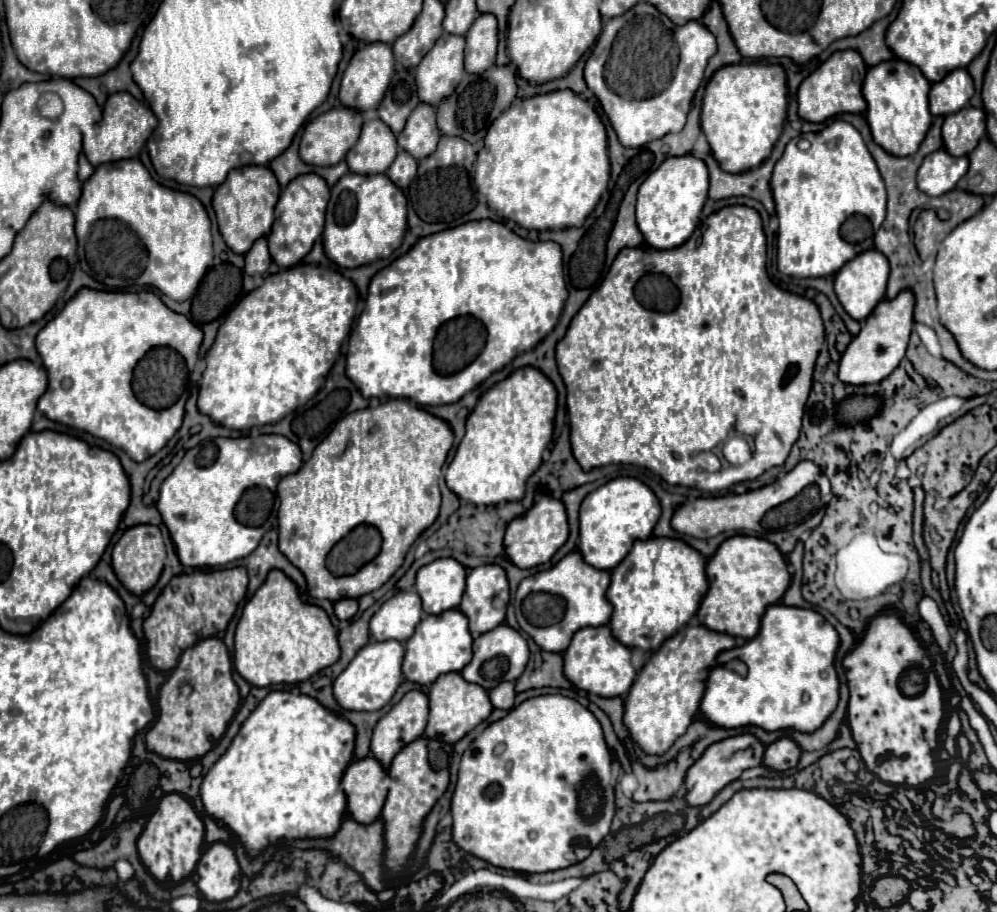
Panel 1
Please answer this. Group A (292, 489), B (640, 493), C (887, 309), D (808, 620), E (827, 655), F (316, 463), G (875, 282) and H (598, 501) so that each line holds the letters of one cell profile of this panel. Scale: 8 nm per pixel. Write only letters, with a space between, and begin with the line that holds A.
A F
B H
C
D E
G

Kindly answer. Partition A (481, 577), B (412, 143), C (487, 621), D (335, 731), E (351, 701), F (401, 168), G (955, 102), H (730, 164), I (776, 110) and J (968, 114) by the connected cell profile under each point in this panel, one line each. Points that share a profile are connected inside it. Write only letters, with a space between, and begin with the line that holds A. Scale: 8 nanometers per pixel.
A C
B
D
E
F
G
H I
J

